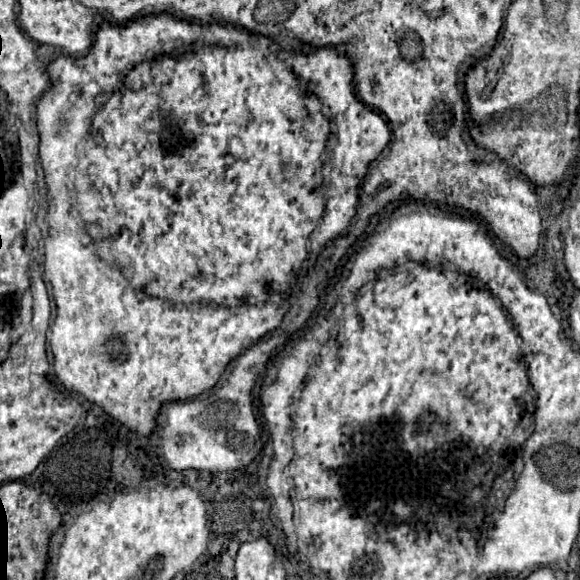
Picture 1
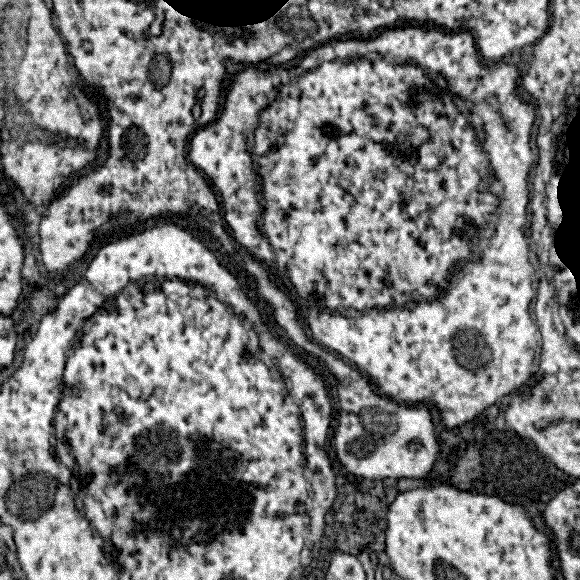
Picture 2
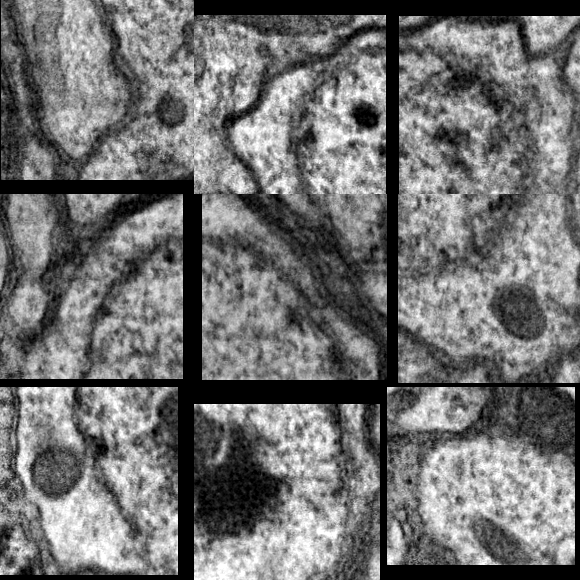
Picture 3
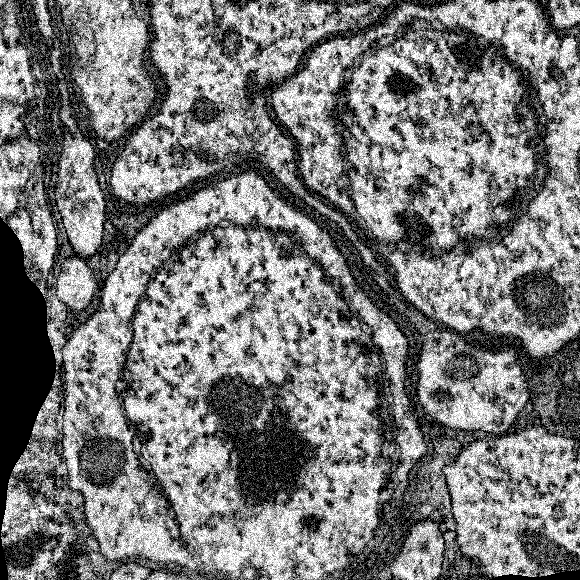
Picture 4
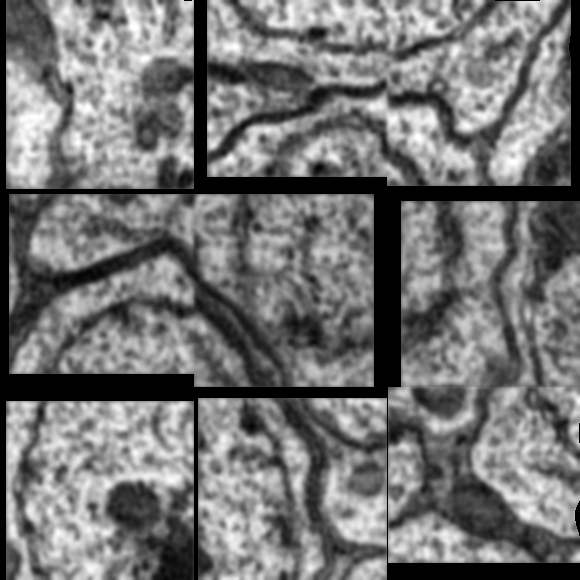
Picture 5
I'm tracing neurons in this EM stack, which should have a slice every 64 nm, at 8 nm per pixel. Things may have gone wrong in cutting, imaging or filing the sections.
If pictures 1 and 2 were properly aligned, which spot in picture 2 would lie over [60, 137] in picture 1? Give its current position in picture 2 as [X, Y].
[515, 139]

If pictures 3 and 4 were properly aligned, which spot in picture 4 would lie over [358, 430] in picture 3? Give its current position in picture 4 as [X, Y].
[397, 398]

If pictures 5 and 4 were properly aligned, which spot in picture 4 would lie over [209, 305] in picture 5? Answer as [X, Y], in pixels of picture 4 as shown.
[319, 207]

